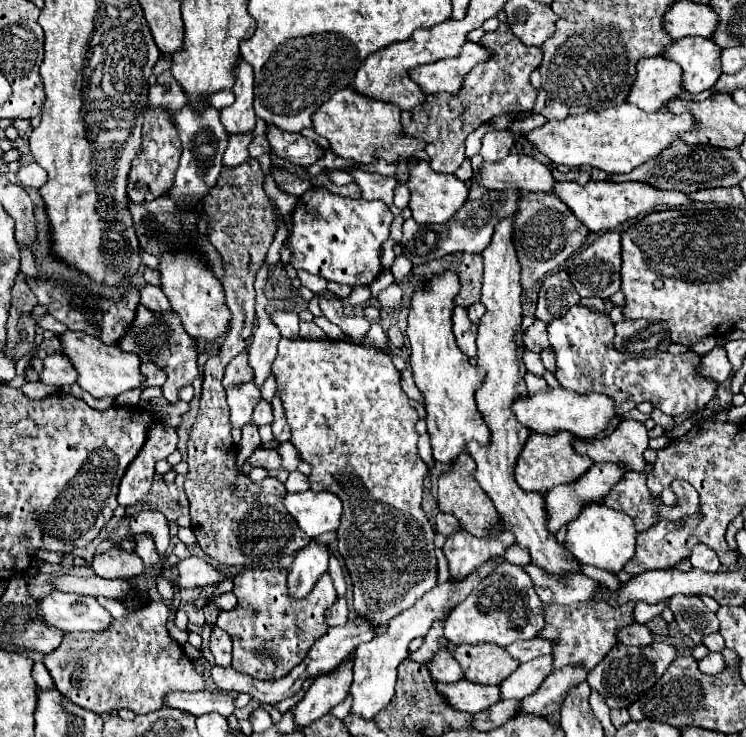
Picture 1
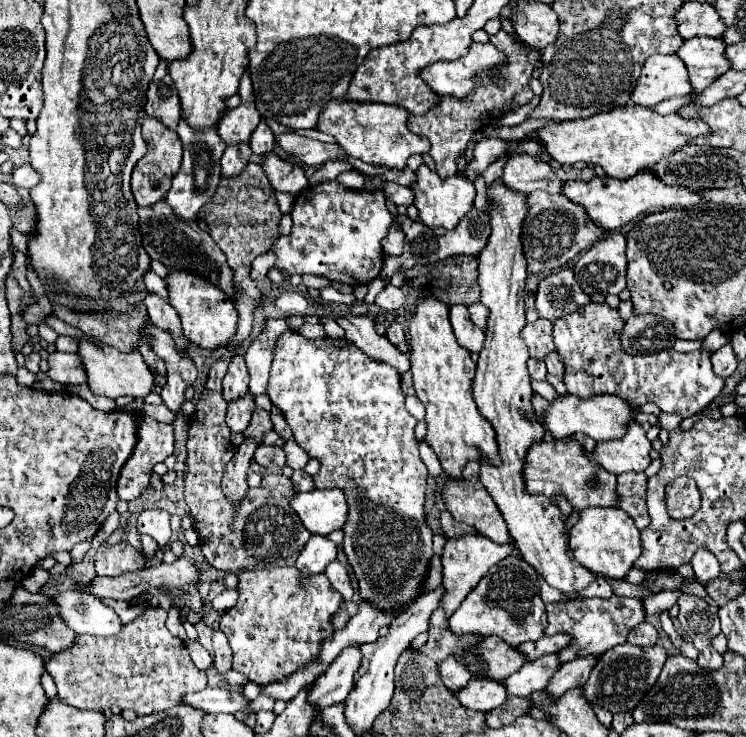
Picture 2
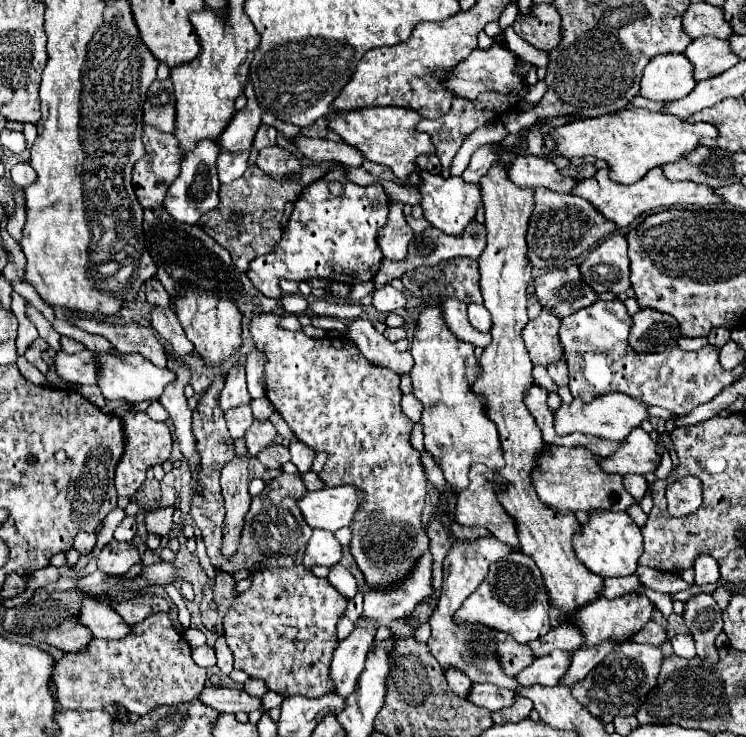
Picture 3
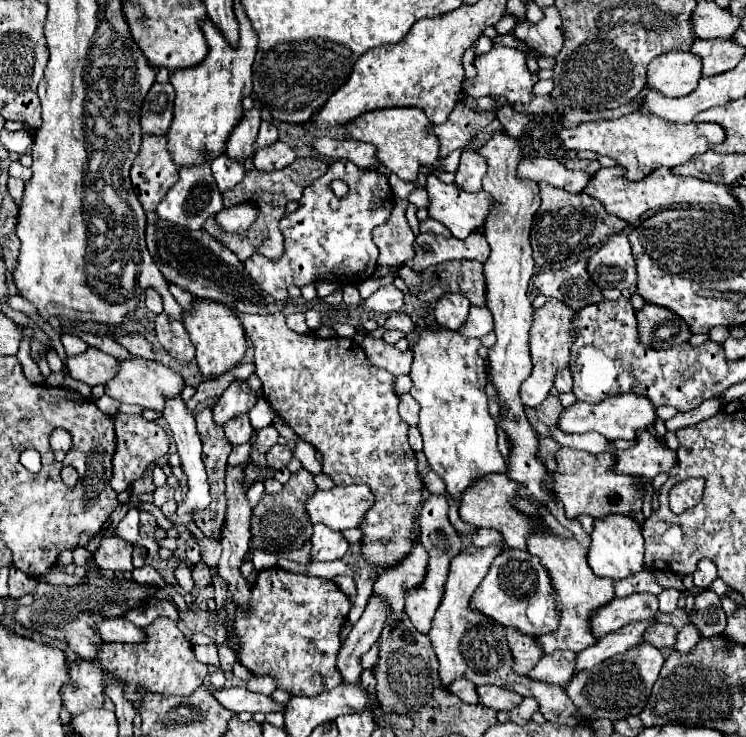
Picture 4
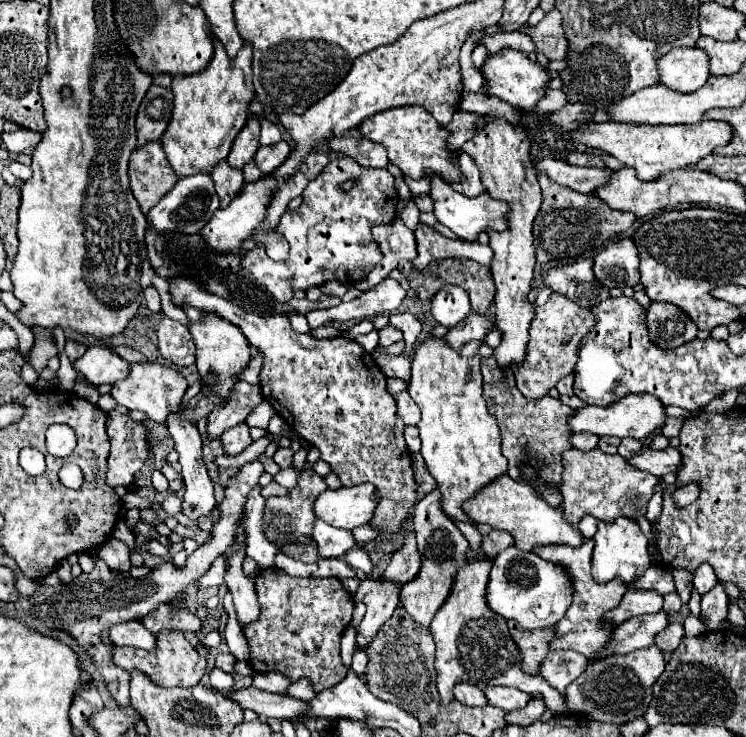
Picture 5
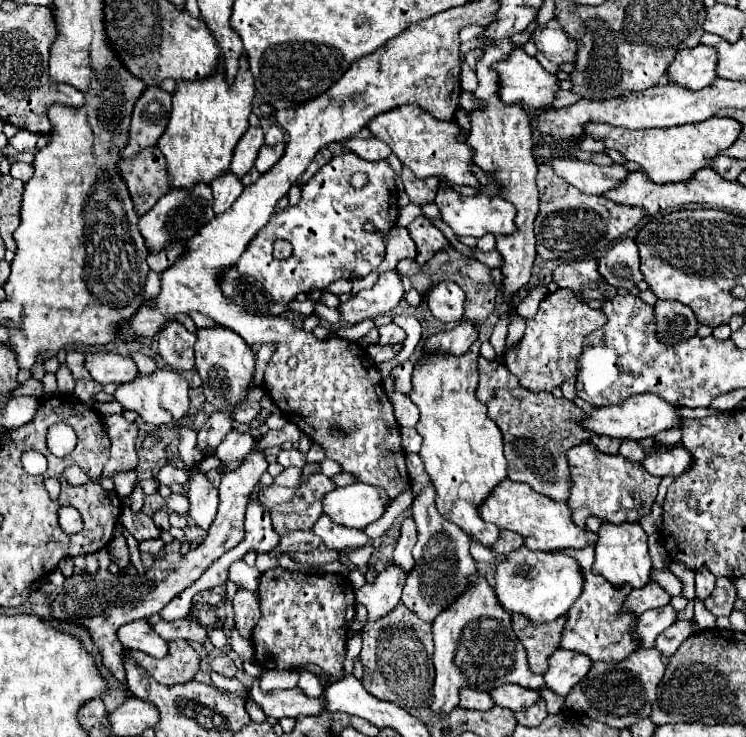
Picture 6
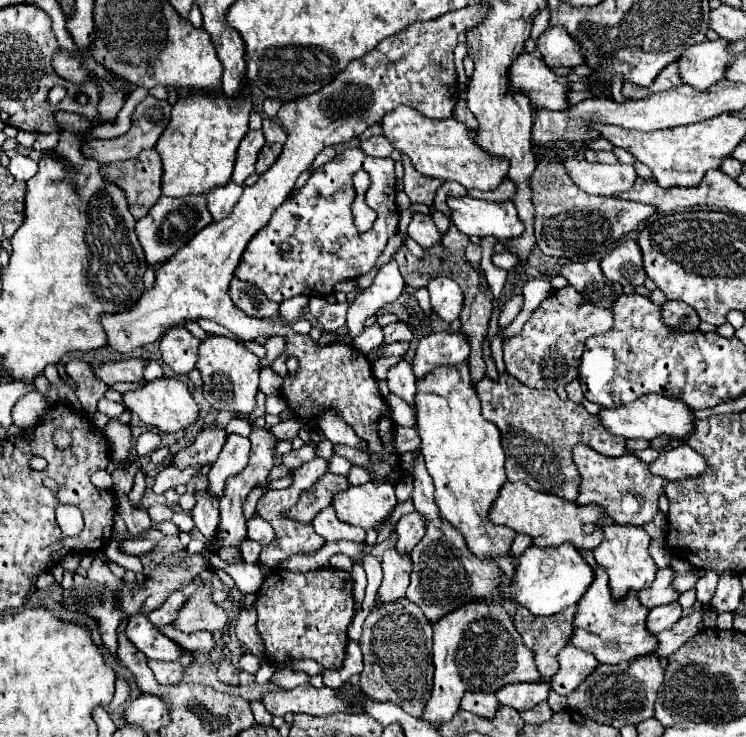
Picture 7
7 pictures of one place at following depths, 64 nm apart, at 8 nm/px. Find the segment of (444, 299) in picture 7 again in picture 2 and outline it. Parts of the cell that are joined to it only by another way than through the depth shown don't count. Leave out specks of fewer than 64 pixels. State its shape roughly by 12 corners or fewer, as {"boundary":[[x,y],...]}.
{"boundary":[[450,306],[460,346],[480,352],[484,330],[472,324],[466,306]]}

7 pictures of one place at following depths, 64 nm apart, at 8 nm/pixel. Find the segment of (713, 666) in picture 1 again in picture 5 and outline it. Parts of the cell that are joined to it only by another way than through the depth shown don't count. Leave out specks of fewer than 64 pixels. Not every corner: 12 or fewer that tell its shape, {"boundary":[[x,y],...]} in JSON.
{"boundary":[[720,582],[702,596],[706,630],[728,616],[730,596]]}

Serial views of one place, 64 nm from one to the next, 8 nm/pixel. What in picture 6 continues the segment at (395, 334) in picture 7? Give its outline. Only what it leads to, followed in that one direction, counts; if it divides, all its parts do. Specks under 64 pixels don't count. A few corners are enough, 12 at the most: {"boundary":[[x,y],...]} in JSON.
{"boundary":[[396,324],[380,326],[382,346],[406,340],[406,332]]}

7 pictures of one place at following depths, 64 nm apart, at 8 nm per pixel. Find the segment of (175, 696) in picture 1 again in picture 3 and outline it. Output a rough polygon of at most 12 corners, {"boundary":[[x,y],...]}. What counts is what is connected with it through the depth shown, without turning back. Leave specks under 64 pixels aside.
{"boundary":[[208,686],[204,704],[218,712],[238,714],[264,710],[262,698],[242,688]]}

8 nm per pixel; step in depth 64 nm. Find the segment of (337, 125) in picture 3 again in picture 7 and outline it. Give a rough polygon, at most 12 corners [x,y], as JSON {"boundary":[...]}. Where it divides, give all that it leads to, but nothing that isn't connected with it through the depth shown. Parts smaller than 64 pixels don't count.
{"boundary":[[410,106],[384,136],[424,176],[494,190],[508,160],[482,152],[456,118]]}

